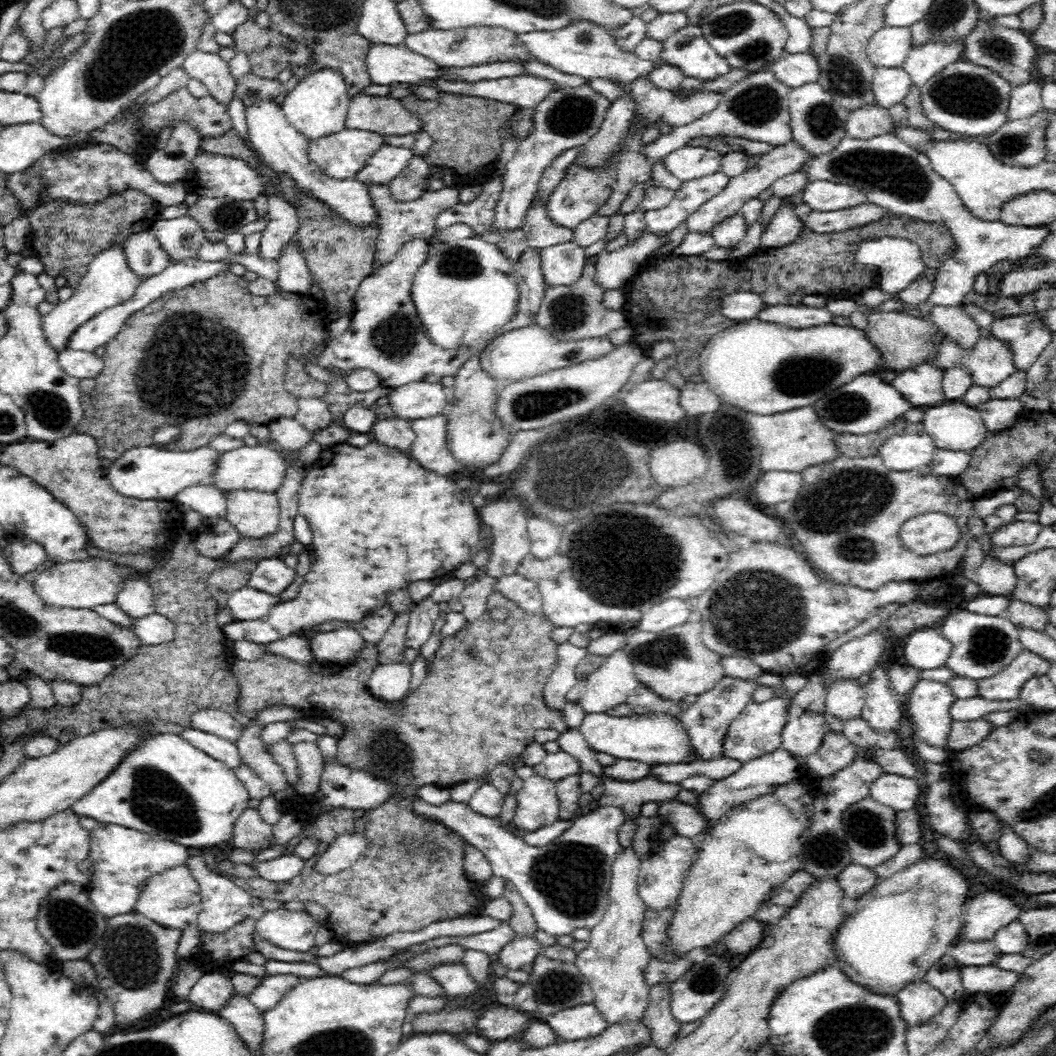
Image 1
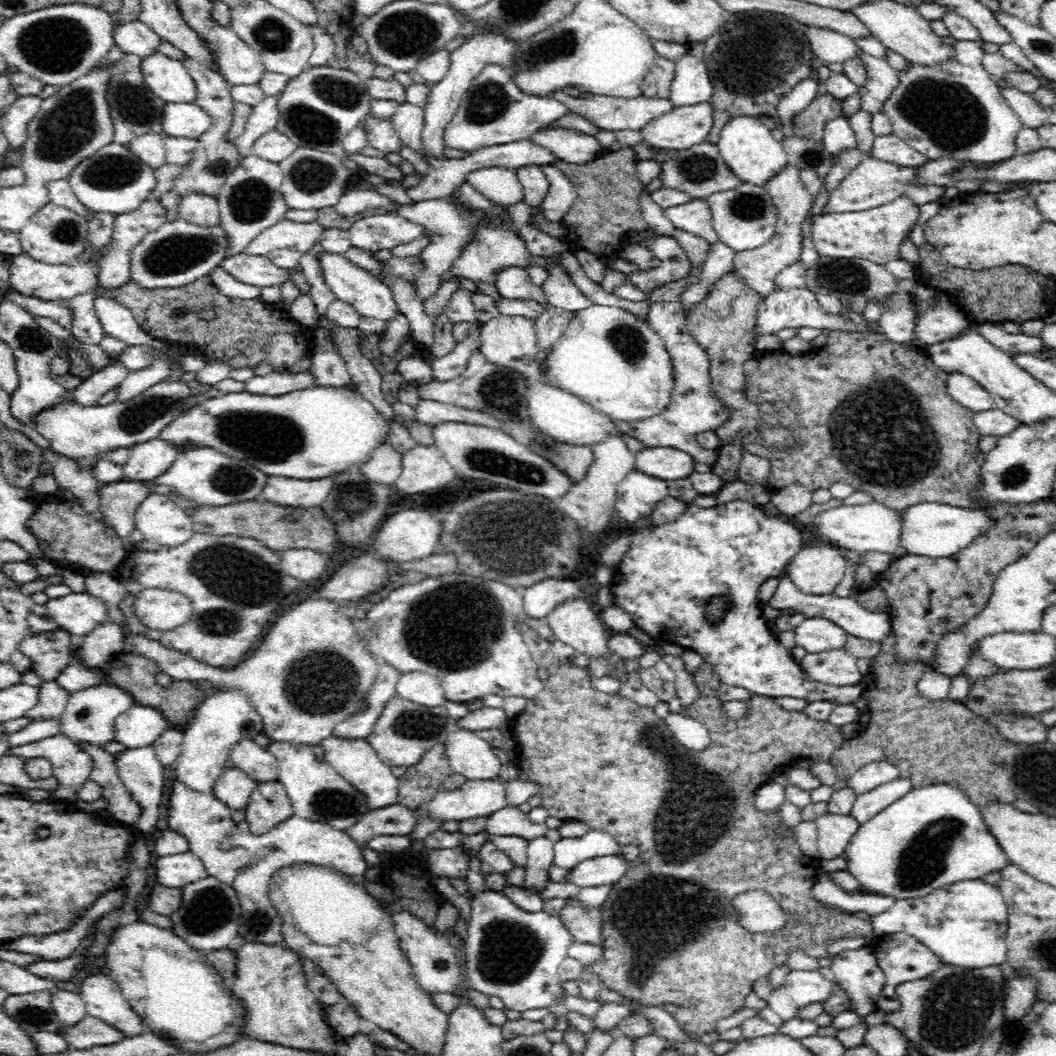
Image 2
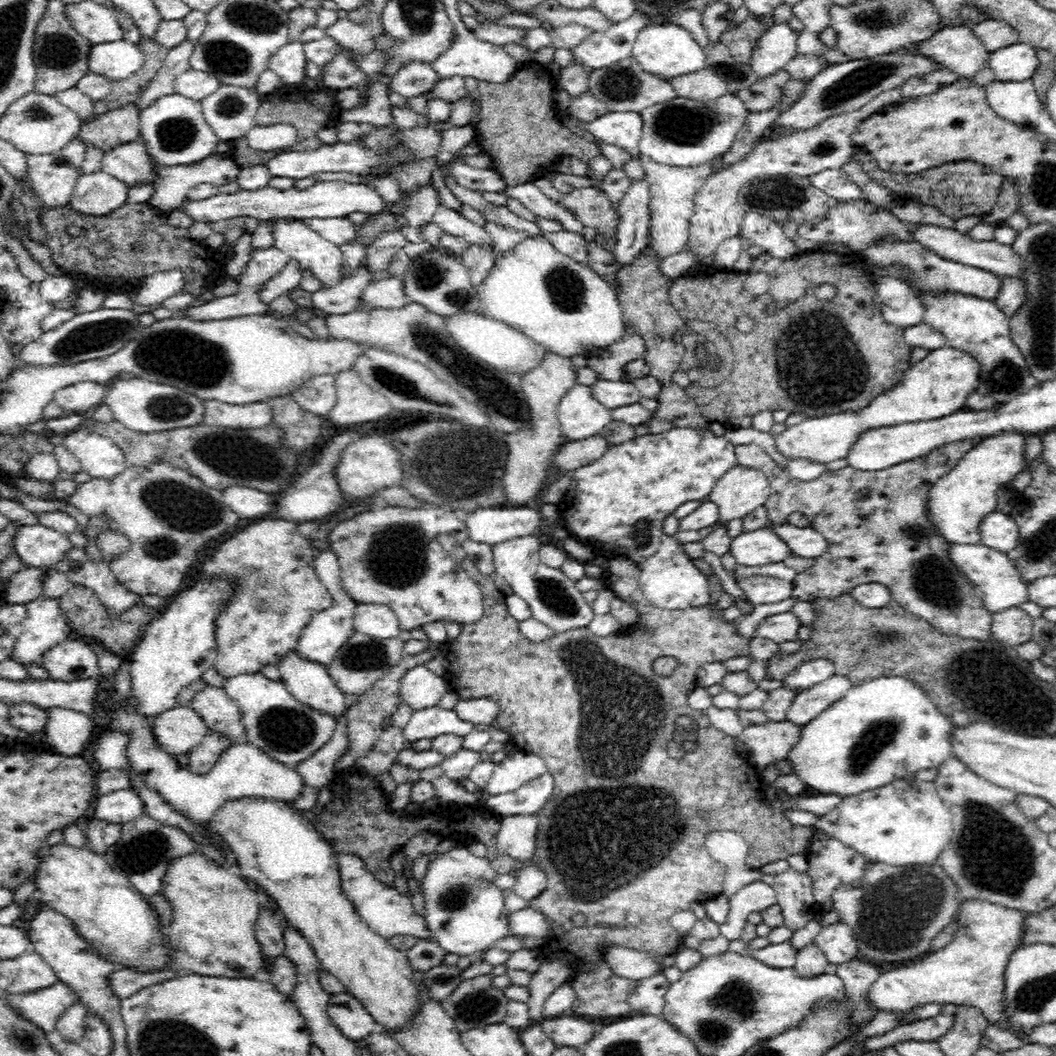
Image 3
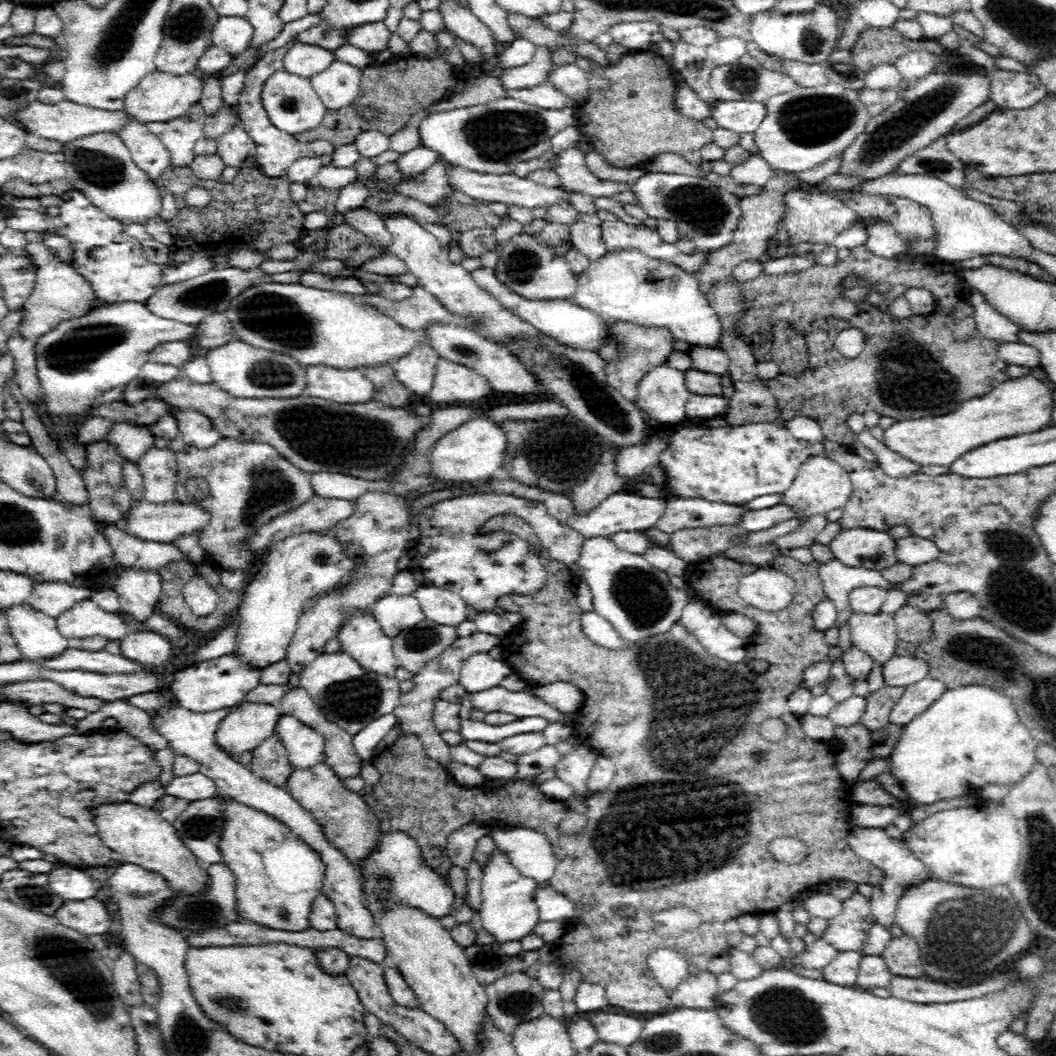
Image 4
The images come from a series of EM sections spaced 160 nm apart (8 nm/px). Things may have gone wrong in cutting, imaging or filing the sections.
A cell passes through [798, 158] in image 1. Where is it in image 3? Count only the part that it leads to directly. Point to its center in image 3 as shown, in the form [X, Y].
[315, 256]

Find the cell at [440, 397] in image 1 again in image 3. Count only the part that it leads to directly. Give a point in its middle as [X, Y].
[616, 395]

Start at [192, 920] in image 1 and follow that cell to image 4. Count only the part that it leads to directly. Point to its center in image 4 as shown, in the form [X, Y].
[902, 869]

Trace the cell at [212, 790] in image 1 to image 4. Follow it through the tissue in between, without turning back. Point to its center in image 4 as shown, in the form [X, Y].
[972, 737]

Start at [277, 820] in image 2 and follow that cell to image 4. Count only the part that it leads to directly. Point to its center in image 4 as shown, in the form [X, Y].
[269, 760]

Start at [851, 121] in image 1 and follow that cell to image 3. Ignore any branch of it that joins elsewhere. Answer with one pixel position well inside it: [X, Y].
[129, 163]

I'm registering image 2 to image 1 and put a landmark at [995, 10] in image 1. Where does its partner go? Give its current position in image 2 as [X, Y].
[70, 86]

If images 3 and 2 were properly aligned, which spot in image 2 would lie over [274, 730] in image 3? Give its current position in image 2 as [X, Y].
[322, 800]

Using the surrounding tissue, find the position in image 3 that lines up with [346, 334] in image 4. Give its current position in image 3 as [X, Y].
[251, 358]

